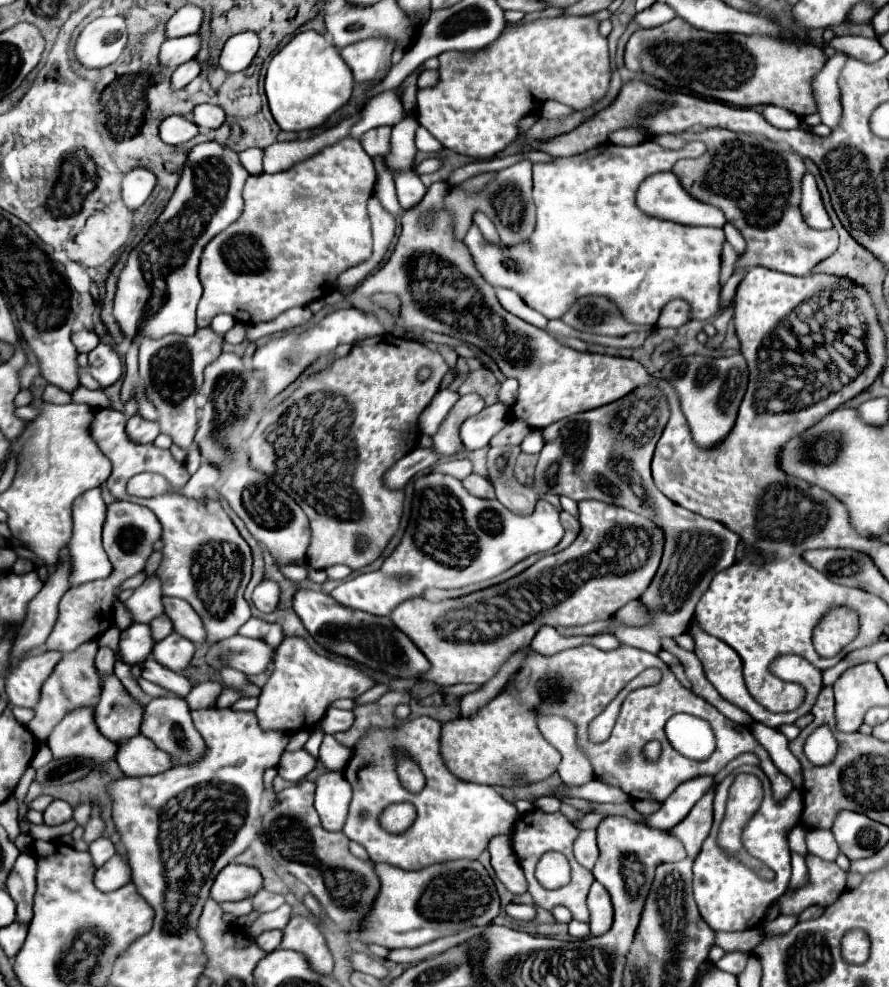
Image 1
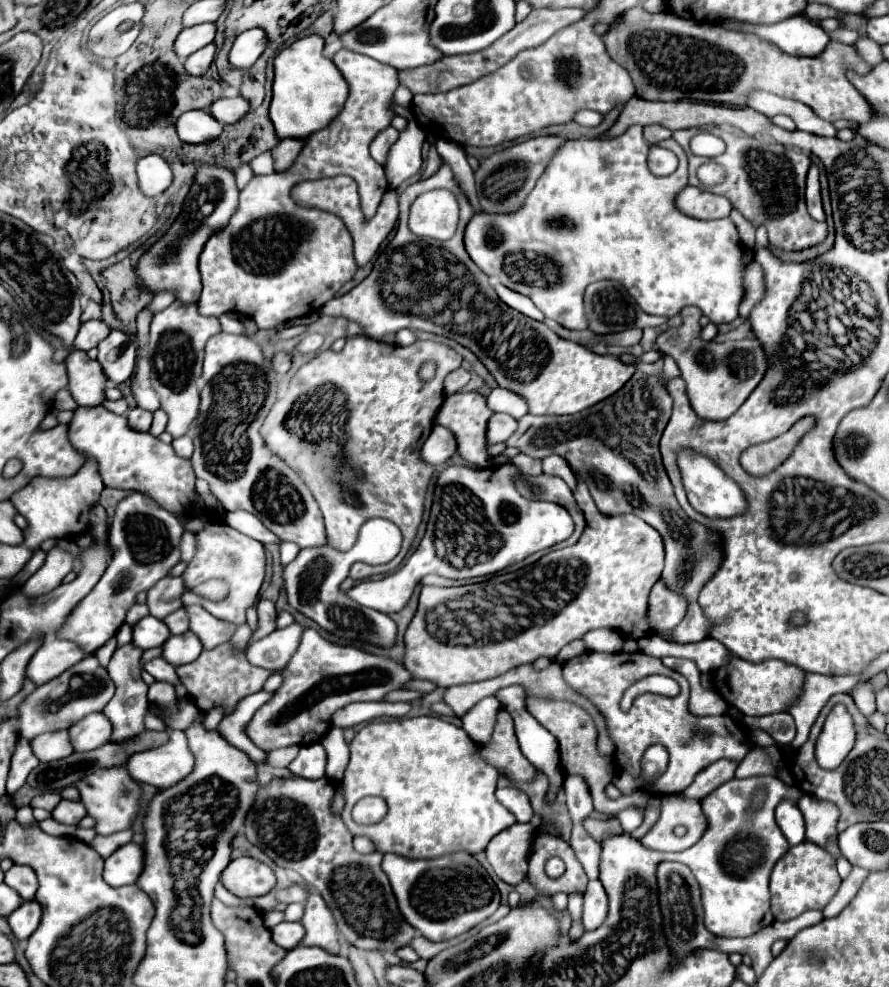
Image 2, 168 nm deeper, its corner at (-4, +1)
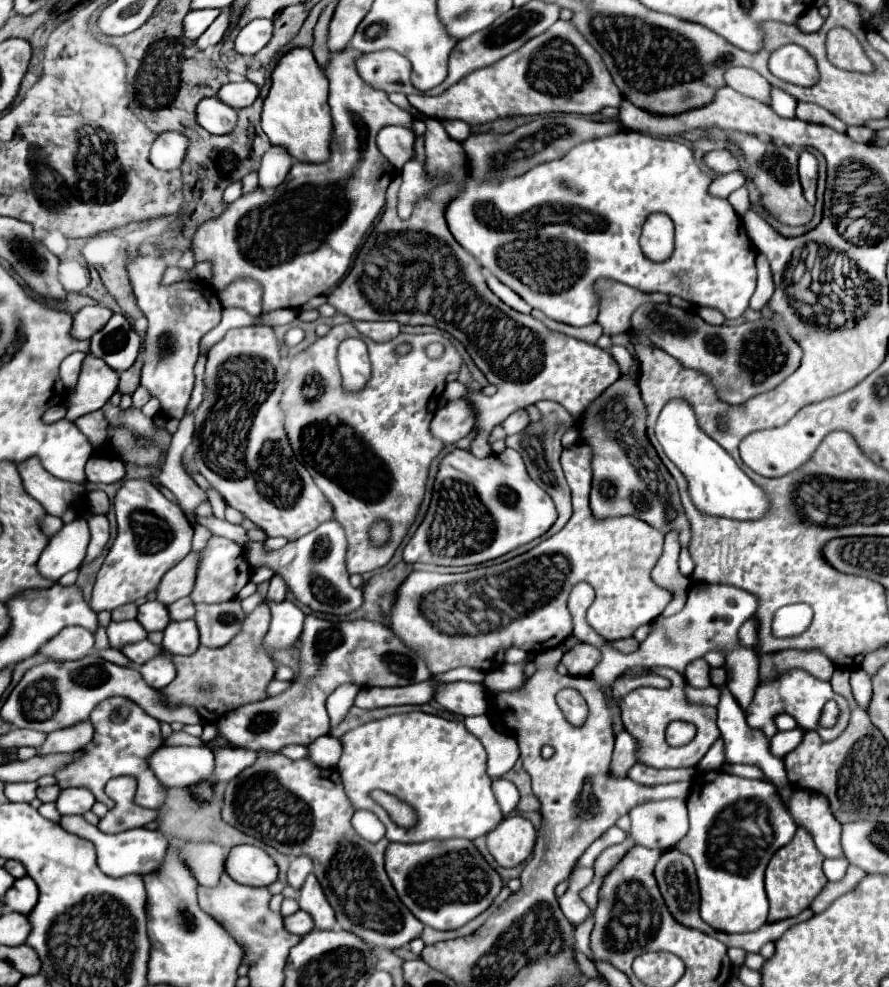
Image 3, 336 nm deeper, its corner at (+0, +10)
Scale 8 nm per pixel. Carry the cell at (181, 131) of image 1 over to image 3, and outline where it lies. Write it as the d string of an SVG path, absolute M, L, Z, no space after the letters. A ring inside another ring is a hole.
M204 98L196 108L196 120L210 134L228 134L236 126L236 110L218 98Z

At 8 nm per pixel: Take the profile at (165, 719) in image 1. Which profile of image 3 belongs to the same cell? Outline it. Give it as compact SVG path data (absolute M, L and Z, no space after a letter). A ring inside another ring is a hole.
M164 652L164 656L156 656L156 660L150 660L148 664L138 666L142 678L156 690L166 688L166 684L176 676L174 664L172 664L172 654Z

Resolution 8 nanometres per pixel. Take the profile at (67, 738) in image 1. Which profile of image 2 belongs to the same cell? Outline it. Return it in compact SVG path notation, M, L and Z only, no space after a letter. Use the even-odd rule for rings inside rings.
M54 731L34 737L30 741L30 749L34 749L34 755L44 763L52 759L68 757L72 753L72 745L68 743L68 731Z

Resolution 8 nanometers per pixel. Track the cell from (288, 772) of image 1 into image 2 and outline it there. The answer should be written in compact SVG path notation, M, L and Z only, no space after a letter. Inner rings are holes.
M312 743L300 747L298 757L288 765L294 775L306 779L320 779L326 775L326 751L322 743Z

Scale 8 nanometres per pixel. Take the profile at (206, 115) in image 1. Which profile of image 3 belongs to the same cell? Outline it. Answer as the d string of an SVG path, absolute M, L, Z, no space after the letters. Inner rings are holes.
M250 80L224 84L224 86L218 90L218 98L224 100L224 104L240 110L240 108L250 106L250 104L258 98L258 86L252 84Z

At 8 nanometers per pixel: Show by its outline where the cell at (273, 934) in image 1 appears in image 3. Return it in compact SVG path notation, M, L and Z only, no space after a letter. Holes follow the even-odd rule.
M298 910L298 912L290 914L290 916L284 916L284 928L290 934L304 936L306 932L310 932L314 928L314 924L312 924L312 918L304 910Z

